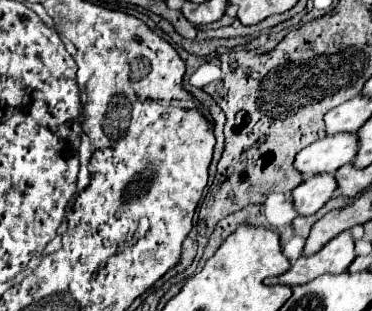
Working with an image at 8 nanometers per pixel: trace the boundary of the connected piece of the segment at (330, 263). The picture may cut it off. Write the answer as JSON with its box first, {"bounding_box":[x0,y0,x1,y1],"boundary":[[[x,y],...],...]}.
{"bounding_box":[266,231,354,285],"boundary":[[[342,231],[328,241],[316,255],[300,257],[282,277],[268,277],[266,285],[304,285],[324,273],[344,273],[354,261],[354,239],[350,231]]]}

